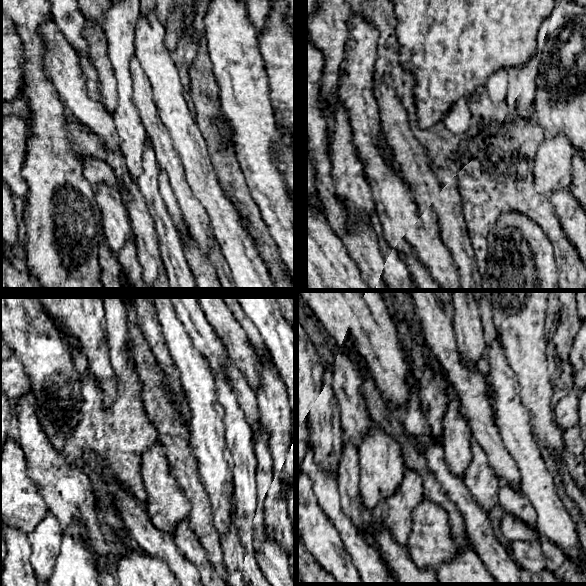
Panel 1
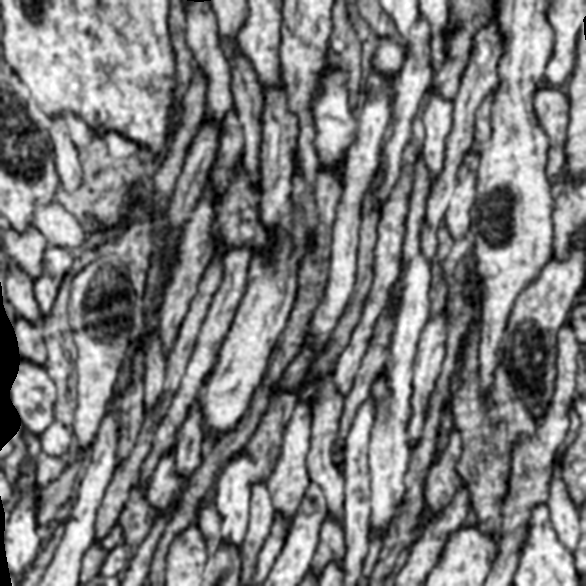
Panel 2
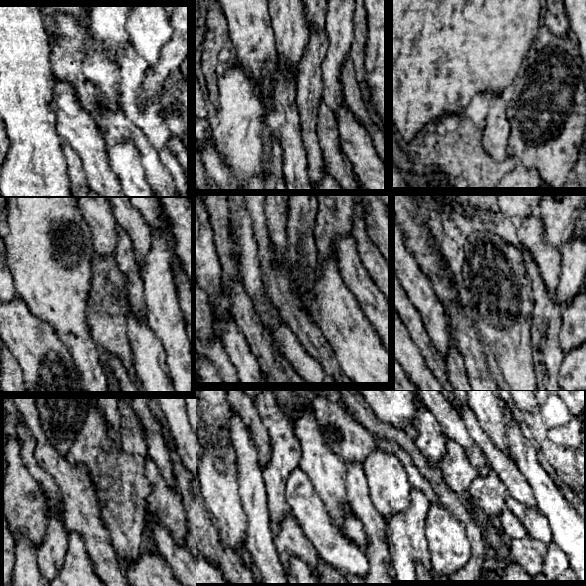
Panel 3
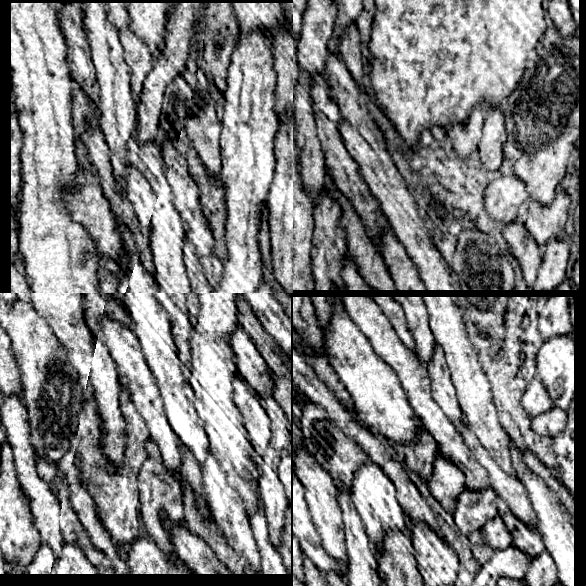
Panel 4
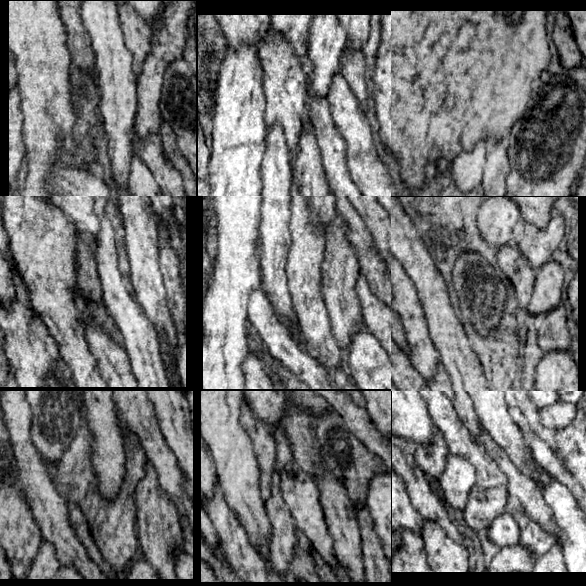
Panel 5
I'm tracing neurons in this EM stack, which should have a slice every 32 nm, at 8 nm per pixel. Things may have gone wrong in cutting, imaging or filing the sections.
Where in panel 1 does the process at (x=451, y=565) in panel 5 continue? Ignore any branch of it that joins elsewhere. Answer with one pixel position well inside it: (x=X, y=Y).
(x=429, y=545)

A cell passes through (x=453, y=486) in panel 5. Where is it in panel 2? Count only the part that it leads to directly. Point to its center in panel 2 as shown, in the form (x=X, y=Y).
(x=164, y=487)

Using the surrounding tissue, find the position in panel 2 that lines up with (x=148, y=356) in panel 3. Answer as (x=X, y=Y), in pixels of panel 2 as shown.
(x=434, y=341)

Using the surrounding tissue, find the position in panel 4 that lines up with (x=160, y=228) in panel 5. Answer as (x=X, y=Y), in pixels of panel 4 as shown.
(x=182, y=222)

